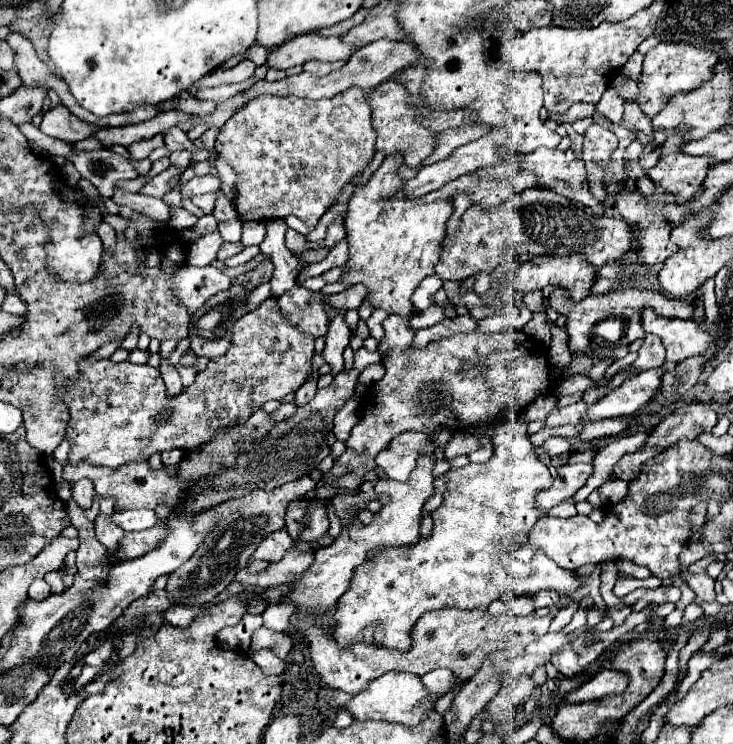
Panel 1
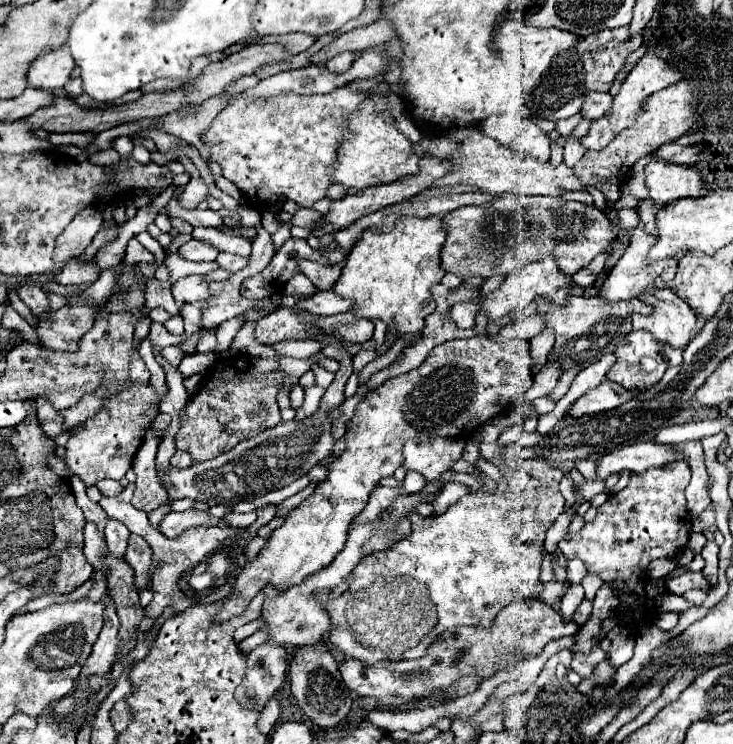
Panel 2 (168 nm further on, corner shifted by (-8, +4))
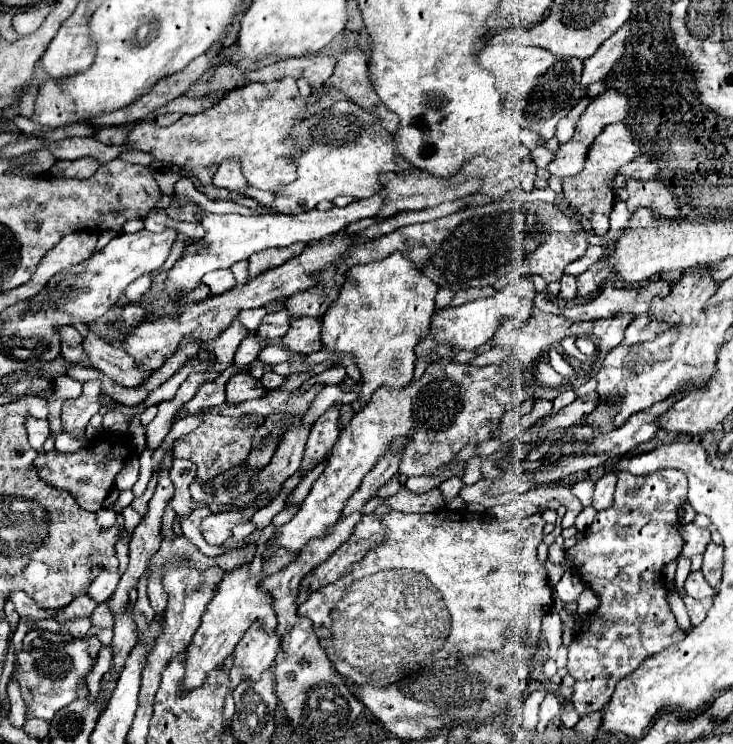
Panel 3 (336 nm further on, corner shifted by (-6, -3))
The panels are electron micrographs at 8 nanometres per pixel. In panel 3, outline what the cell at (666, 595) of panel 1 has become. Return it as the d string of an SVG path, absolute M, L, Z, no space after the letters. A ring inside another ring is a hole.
M695 571L687 577L685 581L685 591L687 595L691 595L693 599L705 599L705 597L715 597L717 591L705 581L703 573L701 571Z

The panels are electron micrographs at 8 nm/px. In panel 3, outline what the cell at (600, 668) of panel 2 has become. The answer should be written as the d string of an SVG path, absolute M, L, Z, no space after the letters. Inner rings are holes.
M661 469L643 477L635 477L631 473L619 473L613 505L595 515L593 525L587 529L585 539L579 545L567 549L567 555L573 559L575 569L583 577L585 585L593 589L601 601L599 609L591 613L589 621L583 625L583 631L579 631L573 637L573 643L569 645L567 671L575 679L573 707L579 713L579 717L601 711L605 703L611 699L617 681L621 681L631 671L635 671L645 657L659 653L661 649L685 639L687 635L687 631L681 631L681 627L675 621L675 615L667 599L665 583L661 577L661 567L677 559L683 549L677 509L685 501L685 495L687 495L687 477L683 471ZM631 489L635 489L633 495L629 495Z

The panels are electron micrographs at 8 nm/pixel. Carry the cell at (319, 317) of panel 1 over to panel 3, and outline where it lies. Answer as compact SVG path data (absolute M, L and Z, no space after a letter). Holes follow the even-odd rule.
M249 333L243 343L239 345L237 353L235 353L235 365L243 367L243 365L249 365L255 361L255 357L259 355L261 351L261 345L259 345L259 337L255 333Z

